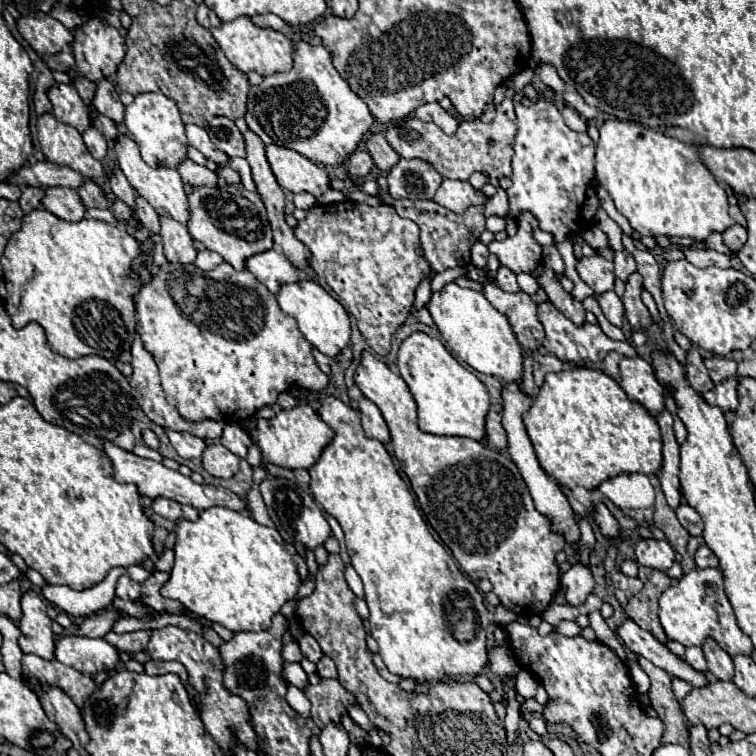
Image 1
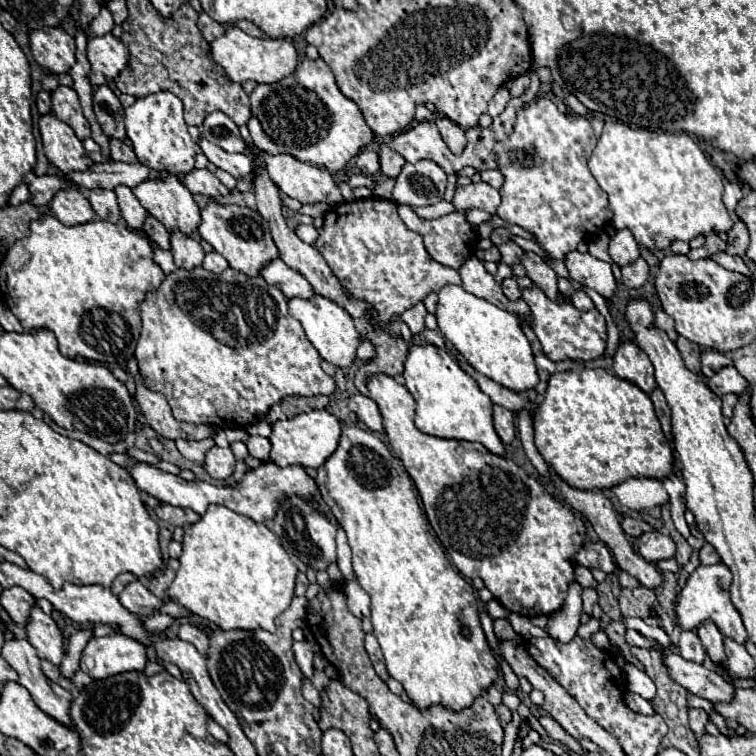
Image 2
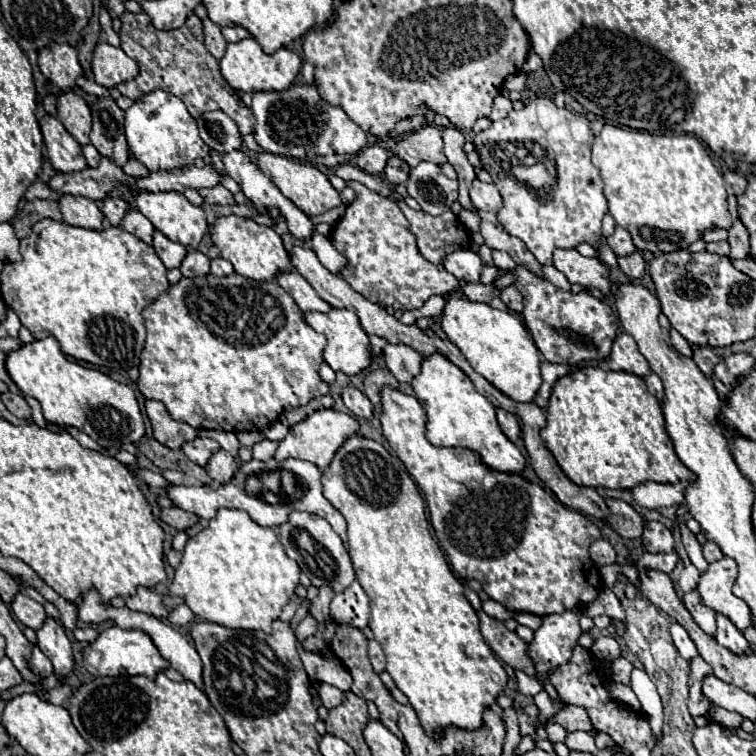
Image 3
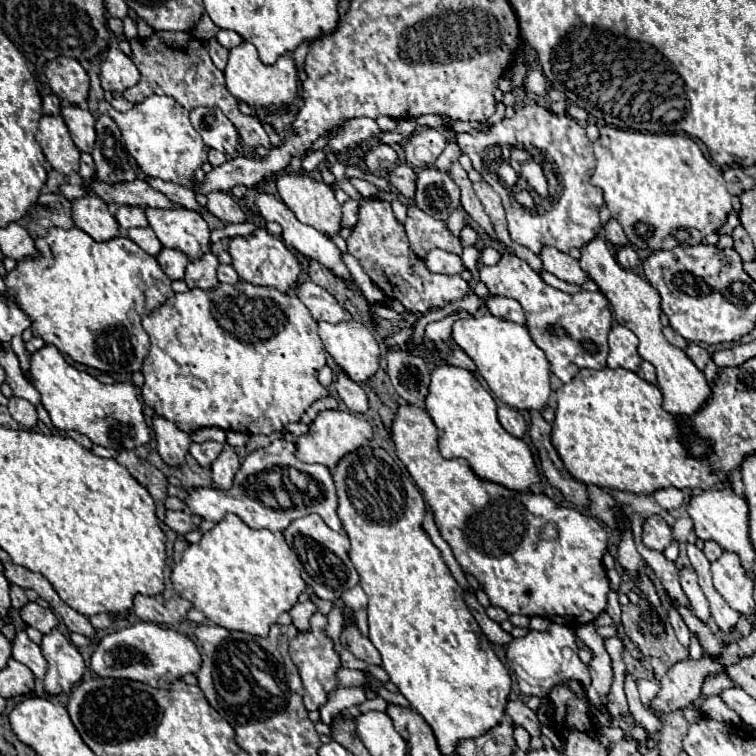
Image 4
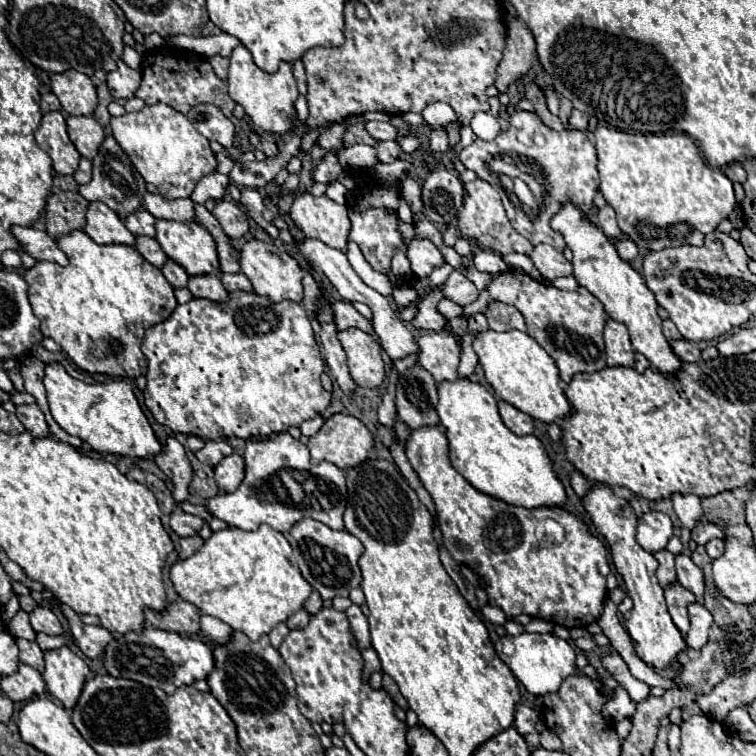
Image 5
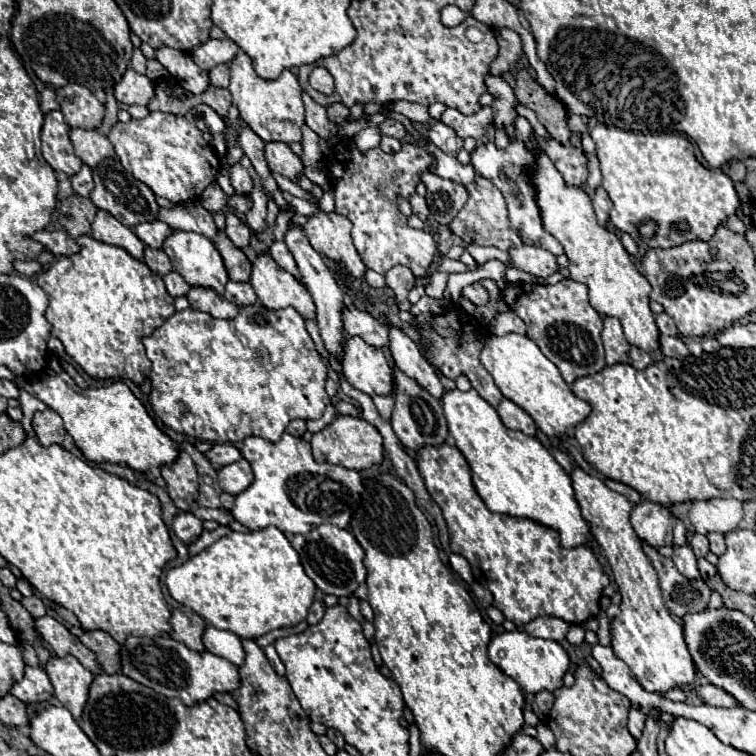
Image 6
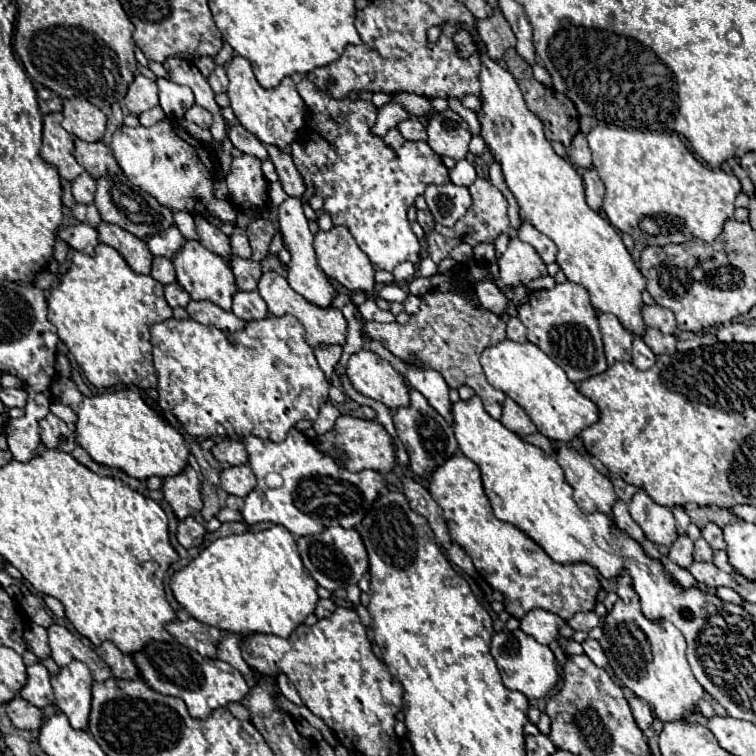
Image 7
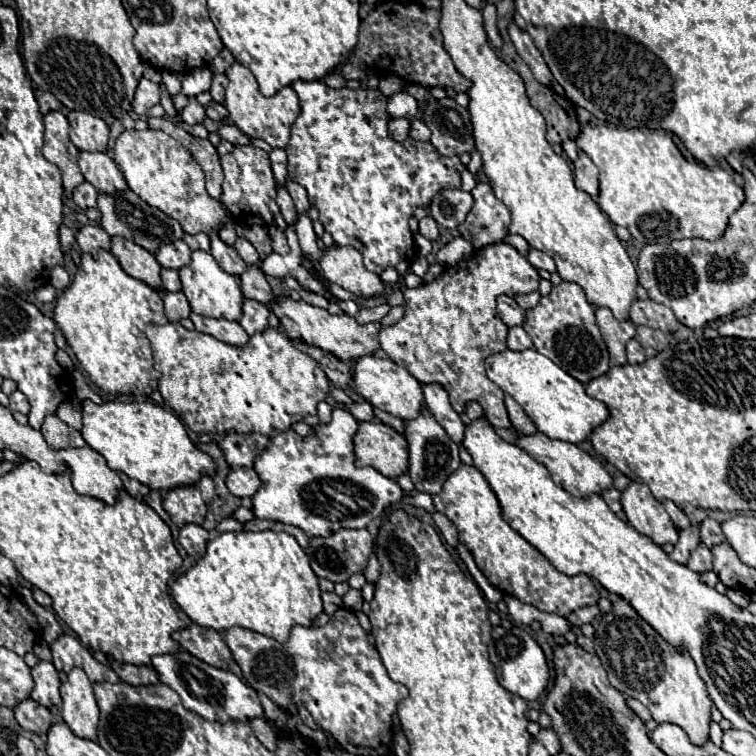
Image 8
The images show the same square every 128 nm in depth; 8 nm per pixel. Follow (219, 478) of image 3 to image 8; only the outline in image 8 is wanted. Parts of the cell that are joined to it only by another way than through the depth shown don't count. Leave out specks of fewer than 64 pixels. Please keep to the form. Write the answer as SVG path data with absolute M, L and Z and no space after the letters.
M232 468L230 474L226 476L226 486L228 490L238 496L238 498L244 498L244 496L254 496L256 490L260 488L260 478L258 474L252 470L252 468Z

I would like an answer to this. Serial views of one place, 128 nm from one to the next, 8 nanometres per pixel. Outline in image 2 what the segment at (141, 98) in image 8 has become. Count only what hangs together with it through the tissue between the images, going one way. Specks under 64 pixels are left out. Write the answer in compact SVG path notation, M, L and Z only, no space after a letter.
M114 34L88 38L86 56L92 66L90 70L92 86L110 84L112 80L116 80L116 76L126 68L128 62L128 50Z

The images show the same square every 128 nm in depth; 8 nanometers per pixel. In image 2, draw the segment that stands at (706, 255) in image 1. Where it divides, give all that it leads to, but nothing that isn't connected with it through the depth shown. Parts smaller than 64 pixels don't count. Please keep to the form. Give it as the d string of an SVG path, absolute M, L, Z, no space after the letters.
M718 252L718 254L712 254L710 256L714 262L718 262L722 268L726 268L726 270L732 270L732 272L740 272L740 274L744 274L744 276L750 276L752 272L750 272L750 268L746 266L746 262L740 258L740 256L730 256L730 254L726 254L726 252Z

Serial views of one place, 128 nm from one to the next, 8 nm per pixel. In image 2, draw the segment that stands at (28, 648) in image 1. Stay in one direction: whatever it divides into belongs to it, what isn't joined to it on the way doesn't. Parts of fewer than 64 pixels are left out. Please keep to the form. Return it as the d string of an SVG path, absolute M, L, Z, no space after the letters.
M32 606L30 610L30 620L26 624L28 632L28 642L36 648L38 656L52 662L60 664L64 658L64 638L52 620L52 616L44 614L40 606Z

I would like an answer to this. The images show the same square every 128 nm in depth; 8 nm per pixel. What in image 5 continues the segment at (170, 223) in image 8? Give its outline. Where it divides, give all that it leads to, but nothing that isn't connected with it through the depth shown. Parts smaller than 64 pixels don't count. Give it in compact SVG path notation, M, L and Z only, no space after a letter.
M112 134L104 136L104 140L102 140L102 144L98 148L98 156L92 160L92 164L94 164L92 180L78 188L80 196L84 196L88 202L102 200L108 208L112 208L122 218L126 214L132 214L134 210L142 208L142 194L146 192L146 182L138 174L138 170L134 168L128 154L118 146L118 142L114 140Z

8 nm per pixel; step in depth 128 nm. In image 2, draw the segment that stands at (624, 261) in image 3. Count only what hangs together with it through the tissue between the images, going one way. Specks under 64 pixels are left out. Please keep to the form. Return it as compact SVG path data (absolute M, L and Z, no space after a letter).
M638 258L638 262L632 262L630 266L622 268L622 282L632 290L632 288L640 288L646 280L648 280L650 268L646 264L644 258Z

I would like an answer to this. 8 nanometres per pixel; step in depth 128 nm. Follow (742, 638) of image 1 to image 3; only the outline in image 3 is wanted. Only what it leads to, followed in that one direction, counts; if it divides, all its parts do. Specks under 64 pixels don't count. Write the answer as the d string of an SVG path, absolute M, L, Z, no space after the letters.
M722 558L718 562L712 562L700 576L700 582L696 586L700 602L714 612L730 618L730 622L744 632L752 624L750 608L744 604L744 600L736 598L732 594L732 586L736 580L738 568L732 558Z

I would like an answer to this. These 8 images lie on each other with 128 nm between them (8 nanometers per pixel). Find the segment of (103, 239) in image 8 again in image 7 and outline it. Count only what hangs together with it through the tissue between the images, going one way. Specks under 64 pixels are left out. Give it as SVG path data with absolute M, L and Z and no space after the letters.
M74 224L74 226L62 228L58 230L58 238L64 240L70 248L84 254L94 254L94 246L98 244L98 232L86 224Z

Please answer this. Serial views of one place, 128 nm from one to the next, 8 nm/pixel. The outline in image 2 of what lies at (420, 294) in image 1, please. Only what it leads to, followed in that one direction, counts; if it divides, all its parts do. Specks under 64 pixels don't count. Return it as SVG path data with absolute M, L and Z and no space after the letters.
M418 302L418 304L414 304L410 310L406 310L400 318L402 318L402 322L410 328L412 334L418 334L420 330L426 328L426 326L424 326L424 316L426 316L426 308L424 308L422 302Z

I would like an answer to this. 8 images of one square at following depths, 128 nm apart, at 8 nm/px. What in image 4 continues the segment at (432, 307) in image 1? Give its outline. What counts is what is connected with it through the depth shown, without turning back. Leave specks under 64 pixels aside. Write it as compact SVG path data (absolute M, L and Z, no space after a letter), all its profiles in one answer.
M484 314L480 318L456 320L452 326L454 342L474 360L480 376L492 394L518 410L544 410L550 400L550 364L546 354L534 344L526 326L500 316Z

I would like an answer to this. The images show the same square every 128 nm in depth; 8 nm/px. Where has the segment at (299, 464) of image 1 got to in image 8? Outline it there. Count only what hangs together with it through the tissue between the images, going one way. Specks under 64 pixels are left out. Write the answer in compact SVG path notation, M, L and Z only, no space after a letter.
M378 420L358 422L358 432L354 434L354 454L356 454L356 466L372 466L380 474L384 474L392 480L398 478L408 466L406 438L402 434L398 434L392 426L386 426Z

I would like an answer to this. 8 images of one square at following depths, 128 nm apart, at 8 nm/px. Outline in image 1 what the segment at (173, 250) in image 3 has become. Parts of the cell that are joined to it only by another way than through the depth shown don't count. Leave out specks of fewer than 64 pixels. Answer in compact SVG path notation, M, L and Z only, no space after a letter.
M136 196L136 206L134 206L134 214L136 218L152 232L158 234L158 214L154 212L154 208L148 204L148 200L144 200L142 196Z

